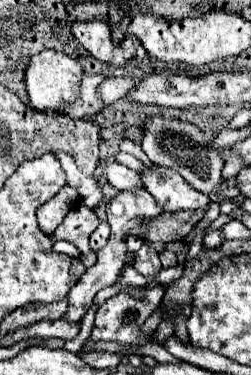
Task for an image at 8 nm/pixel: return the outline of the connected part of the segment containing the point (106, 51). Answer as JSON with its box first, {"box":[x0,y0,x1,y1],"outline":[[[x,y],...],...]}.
{"box":[72,19,134,67],"outline":[[[88,19],[88,21],[74,21],[72,35],[80,41],[80,45],[98,61],[126,67],[126,61],[134,57],[134,49],[122,49],[112,43],[110,25],[102,19]]]}

